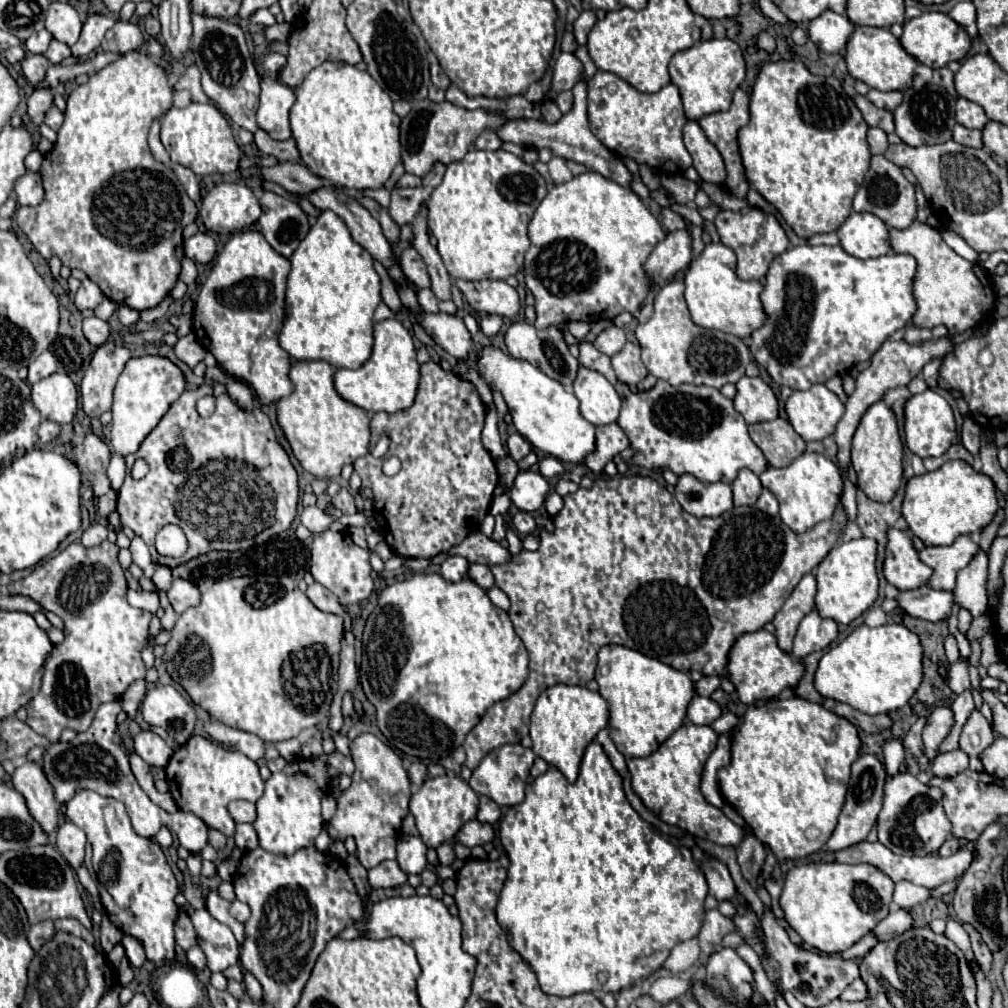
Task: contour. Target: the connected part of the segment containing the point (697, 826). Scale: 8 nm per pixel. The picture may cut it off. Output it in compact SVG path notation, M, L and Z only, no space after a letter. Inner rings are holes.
M684 724L654 754L646 758L630 758L628 772L632 776L634 792L640 796L644 806L652 810L660 820L708 842L736 848L744 840L744 830L728 820L720 808L710 806L700 792L702 766L716 748L716 742L718 734L710 726Z

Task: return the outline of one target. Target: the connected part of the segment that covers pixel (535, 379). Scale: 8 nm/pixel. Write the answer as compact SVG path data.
M494 346L484 348L482 354L476 358L460 360L454 366L454 372L458 372L458 374L466 372L466 368L472 362L476 362L480 374L486 374L482 378L488 382L488 386L492 390L502 392L502 396L508 404L508 410L512 414L512 422L514 422L516 430L534 448L558 458L560 462L570 462L570 464L584 462L584 458L596 450L596 436L594 436L596 426L590 424L580 414L578 398L572 392L566 392L566 388L560 382L548 378L544 372L540 372L536 366L532 366L524 360L510 358L508 354L504 354L502 350L498 350Z

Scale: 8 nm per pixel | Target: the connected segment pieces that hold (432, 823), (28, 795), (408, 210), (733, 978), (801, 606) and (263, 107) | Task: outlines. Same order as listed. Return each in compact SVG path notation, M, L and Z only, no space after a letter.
M438 776L438 778L428 778L418 792L412 794L410 798L410 812L416 818L416 828L420 832L422 842L426 842L428 848L438 848L440 844L448 842L454 846L456 858L470 858L470 848L462 846L460 842L454 842L454 836L466 824L468 820L476 818L478 812L478 794L464 782L460 776Z
M30 760L24 762L12 774L12 784L26 798L30 814L40 822L44 832L56 830L60 804L54 798L54 788L50 786L42 766Z
M436 164L426 176L420 188L392 188L392 202L388 206L390 216L398 226L404 226L414 220L414 214L428 202L432 190L442 182L444 164Z
M732 948L712 952L706 962L706 982L716 978L722 982L722 996L726 1000L744 1004L752 996L752 970Z
M806 574L794 592L788 596L784 606L778 610L776 618L772 624L776 626L776 638L782 650L790 652L792 650L792 640L796 636L800 620L814 608L814 598L816 598L816 578L814 574Z
M268 54L262 62L262 78L260 78L260 108L256 112L258 126L274 140L288 140L292 136L288 112L296 100L294 92L278 82L278 74L286 66L284 54Z

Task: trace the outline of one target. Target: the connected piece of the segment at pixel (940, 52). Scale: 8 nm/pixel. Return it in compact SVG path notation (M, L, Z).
M926 12L918 18L912 18L908 22L904 22L904 34L900 38L900 44L904 46L904 50L908 54L912 54L918 62L930 66L930 68L942 68L952 60L962 60L972 44L972 38L968 36L968 32L956 24L948 14L942 12Z

